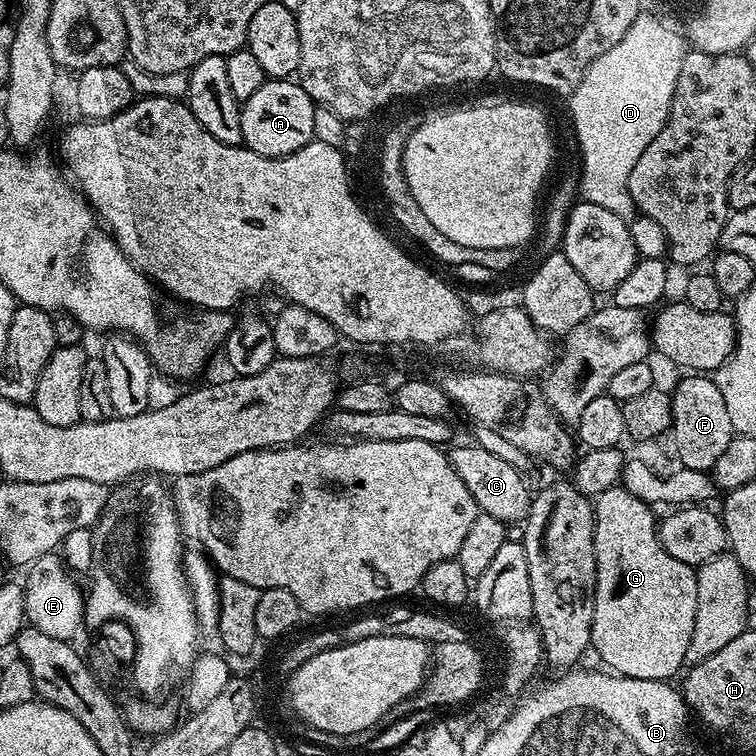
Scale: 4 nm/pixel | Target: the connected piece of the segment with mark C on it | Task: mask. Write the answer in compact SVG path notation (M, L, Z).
M460 444L457 448L449 447L447 454L450 466L454 466L466 490L470 490L479 511L490 514L490 518L498 518L506 526L512 526L515 520L517 522L527 520L533 493L528 492L528 484L524 481L523 474L510 461L503 460L498 453L491 452L480 444Z

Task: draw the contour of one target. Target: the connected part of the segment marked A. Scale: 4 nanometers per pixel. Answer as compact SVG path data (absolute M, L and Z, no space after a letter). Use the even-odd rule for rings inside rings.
M265 79L264 84L258 86L258 91L249 100L243 101L240 109L243 147L263 156L289 156L302 150L302 146L309 144L315 134L314 114L317 107L310 94L306 94L295 79Z

